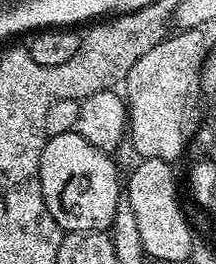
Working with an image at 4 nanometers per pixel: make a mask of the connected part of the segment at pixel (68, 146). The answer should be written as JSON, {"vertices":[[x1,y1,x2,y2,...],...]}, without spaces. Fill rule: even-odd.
{"vertices":[[76,131,47,139,40,158,40,186,44,202,67,232,104,232,113,226,117,200,124,196,124,184,111,153,101,152]]}

